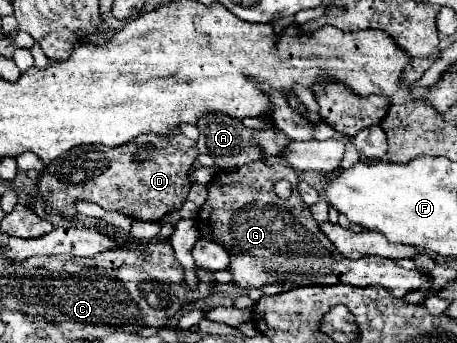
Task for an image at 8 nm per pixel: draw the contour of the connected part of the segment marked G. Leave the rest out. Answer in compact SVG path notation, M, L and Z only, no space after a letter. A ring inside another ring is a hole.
M253 162L231 172L217 174L207 184L209 196L195 216L197 228L201 238L213 240L225 248L229 248L229 240L233 240L233 248L229 250L231 264L227 270L231 272L237 288L259 288L265 294L281 294L299 286L315 284L315 280L327 284L337 280L353 286L379 284L395 298L401 298L405 292L419 290L427 282L433 282L429 274L405 270L389 258L363 256L357 262L351 262L341 256L301 200L297 182L297 172L289 166ZM283 178L293 184L293 192L287 200L281 200L273 192L273 184Z

